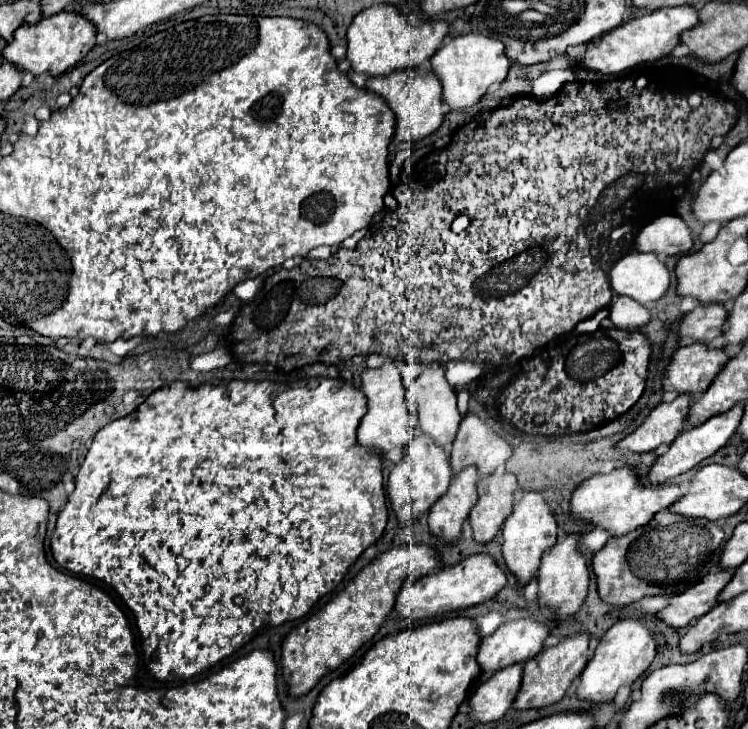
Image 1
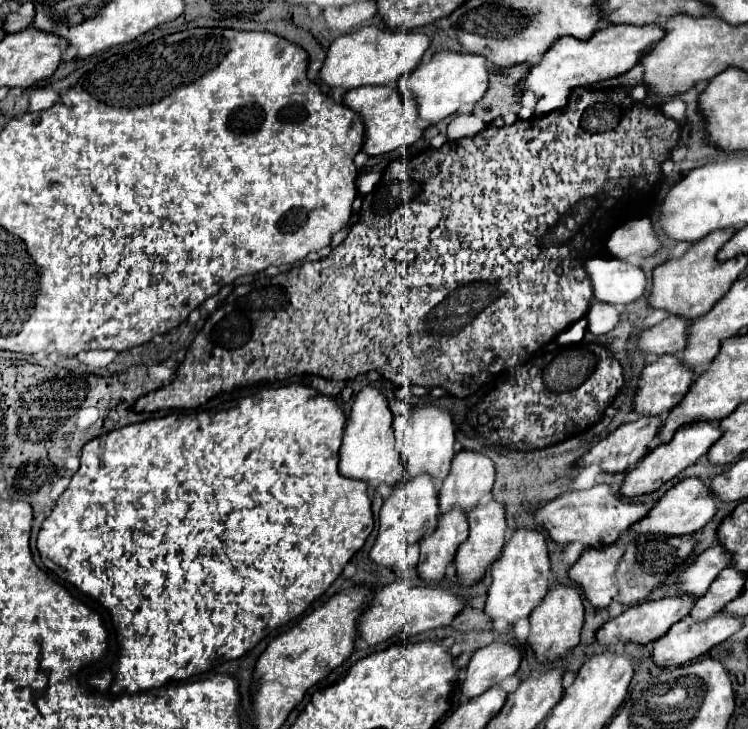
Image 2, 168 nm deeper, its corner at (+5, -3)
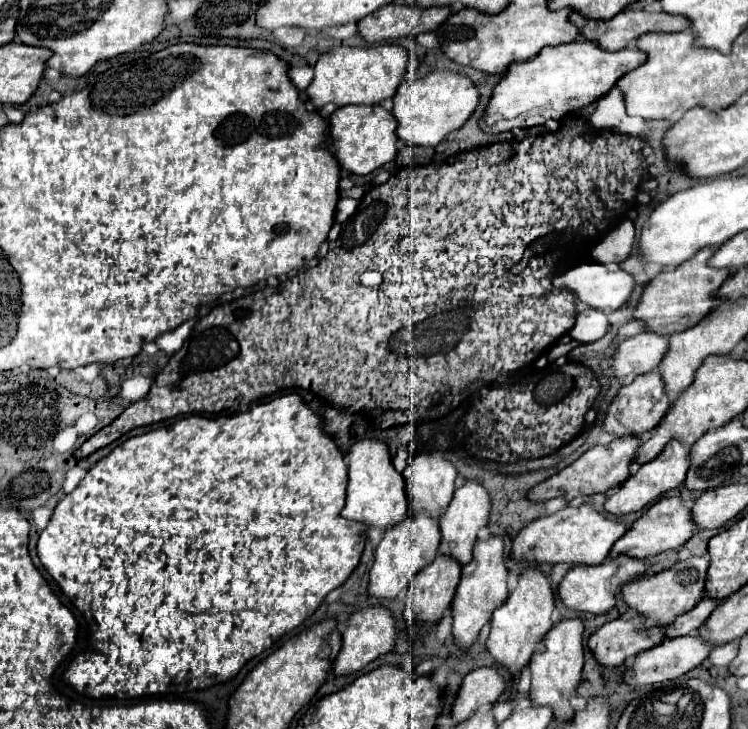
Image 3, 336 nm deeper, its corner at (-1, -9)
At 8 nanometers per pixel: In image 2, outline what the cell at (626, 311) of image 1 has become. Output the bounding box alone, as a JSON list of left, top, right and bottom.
[587,301,619,335]

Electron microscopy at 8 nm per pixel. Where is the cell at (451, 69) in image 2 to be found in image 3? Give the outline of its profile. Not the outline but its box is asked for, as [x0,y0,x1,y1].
[391,71,479,147]

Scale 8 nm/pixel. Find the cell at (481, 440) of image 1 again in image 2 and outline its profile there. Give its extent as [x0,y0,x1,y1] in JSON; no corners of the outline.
[439,451,495,513]

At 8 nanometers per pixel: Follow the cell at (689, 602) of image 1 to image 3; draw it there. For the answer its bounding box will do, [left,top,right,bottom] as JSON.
[589,615,665,667]

